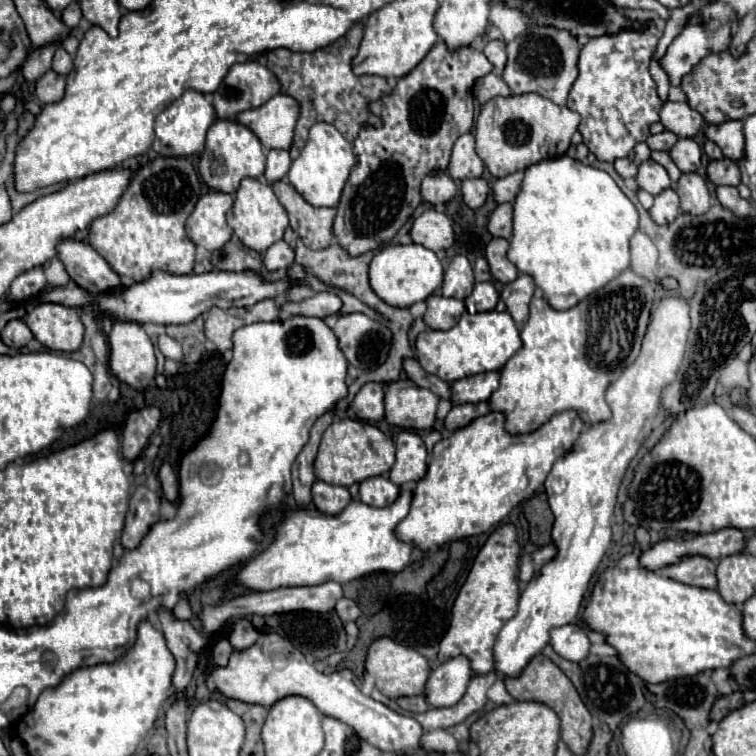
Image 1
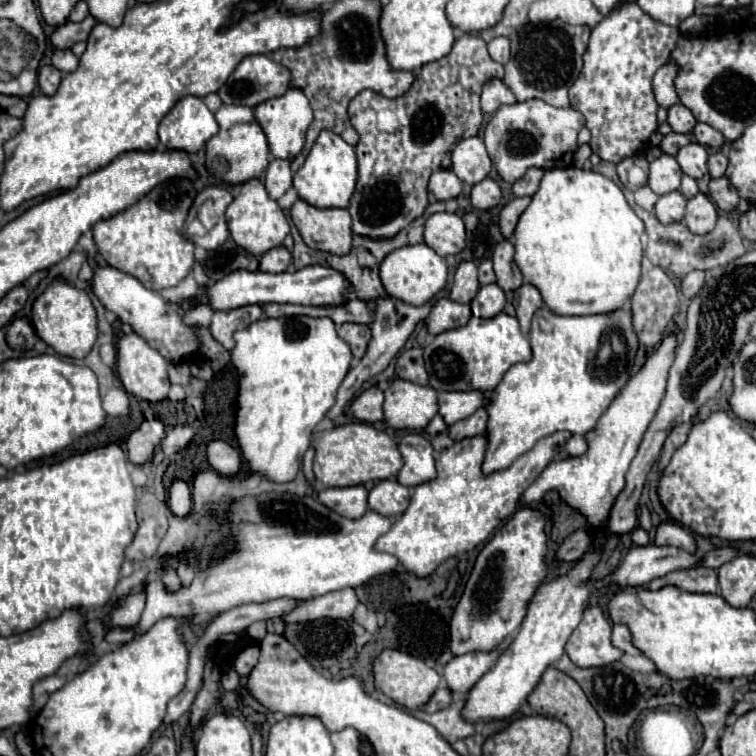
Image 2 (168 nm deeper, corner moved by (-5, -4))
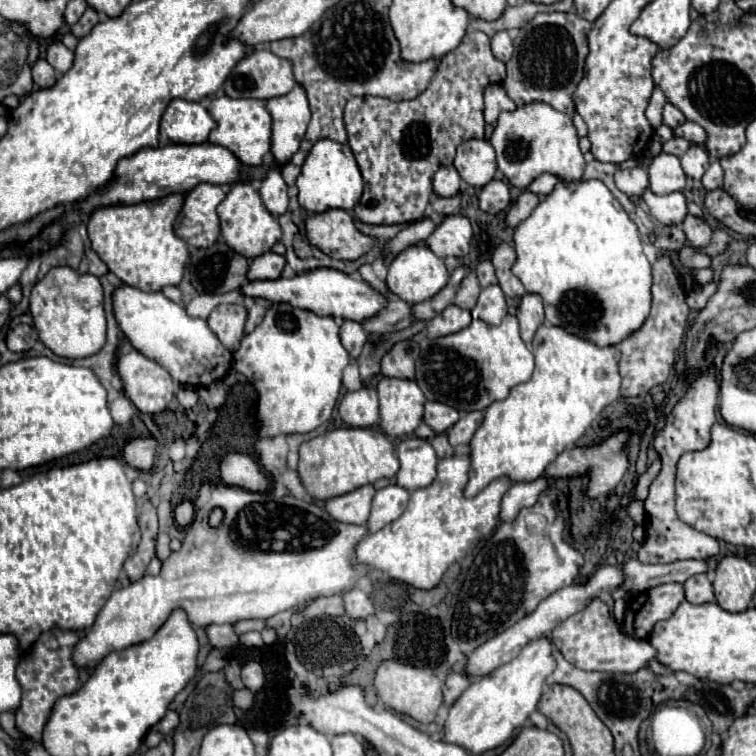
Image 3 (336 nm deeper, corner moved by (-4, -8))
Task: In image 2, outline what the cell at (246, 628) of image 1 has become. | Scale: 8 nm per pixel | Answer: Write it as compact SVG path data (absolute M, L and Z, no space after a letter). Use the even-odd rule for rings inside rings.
M250 646L238 654L238 658L234 662L234 670L240 674L242 680L246 680L256 664L258 664L258 648Z

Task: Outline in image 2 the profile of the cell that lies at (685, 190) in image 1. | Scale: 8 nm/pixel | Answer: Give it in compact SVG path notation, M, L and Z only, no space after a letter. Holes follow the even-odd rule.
M698 194L688 200L686 216L682 222L688 226L692 234L708 234L716 226L716 218L718 218L716 206L710 202L708 196Z

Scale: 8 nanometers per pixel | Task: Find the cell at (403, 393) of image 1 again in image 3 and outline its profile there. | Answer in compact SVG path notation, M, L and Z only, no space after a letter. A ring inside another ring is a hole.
M381 378L377 384L381 428L389 436L411 436L423 420L425 396L413 380Z

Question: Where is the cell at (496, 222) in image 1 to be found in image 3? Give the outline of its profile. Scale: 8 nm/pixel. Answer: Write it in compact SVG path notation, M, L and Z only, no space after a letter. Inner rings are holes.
M523 192L523 194L511 204L511 208L509 208L509 212L507 212L507 218L505 218L505 224L507 224L509 228L515 228L517 224L521 224L521 222L535 210L537 204L539 204L539 196L531 194L531 192Z

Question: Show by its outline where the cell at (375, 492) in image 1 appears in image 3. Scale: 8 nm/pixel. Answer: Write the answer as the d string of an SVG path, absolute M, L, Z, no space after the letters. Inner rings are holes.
M389 484L381 490L377 490L375 498L373 498L373 508L371 508L371 516L367 520L367 528L369 532L377 532L383 526L395 522L407 508L409 502L409 492L397 484Z

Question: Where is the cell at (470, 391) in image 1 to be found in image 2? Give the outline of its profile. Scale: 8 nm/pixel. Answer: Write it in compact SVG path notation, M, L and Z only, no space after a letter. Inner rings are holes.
M440 392L438 394L438 414L450 426L464 416L470 416L480 408L482 392Z

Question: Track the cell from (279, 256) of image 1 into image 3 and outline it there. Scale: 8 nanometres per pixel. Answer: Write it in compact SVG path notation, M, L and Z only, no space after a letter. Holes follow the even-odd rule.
M265 252L263 256L257 256L247 272L249 280L275 280L281 276L281 270L285 266L285 258L275 252Z

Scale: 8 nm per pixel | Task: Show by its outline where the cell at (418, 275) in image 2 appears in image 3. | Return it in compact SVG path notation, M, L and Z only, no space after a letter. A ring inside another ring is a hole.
M413 244L403 252L399 252L397 258L391 262L387 274L387 288L401 300L407 300L409 304L417 304L435 296L447 284L447 280L449 280L449 272L443 260L435 256L425 244Z

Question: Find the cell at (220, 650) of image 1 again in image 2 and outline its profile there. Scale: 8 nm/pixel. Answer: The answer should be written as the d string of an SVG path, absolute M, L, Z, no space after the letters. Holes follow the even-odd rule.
M228 670L228 672L222 676L222 686L224 686L224 690L234 692L234 690L240 686L240 676L236 676L234 670Z

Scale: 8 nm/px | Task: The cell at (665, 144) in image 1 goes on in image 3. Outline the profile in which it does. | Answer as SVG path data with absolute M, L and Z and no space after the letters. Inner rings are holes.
M673 136L669 142L665 142L665 144L663 144L663 152L673 154L673 156L683 156L683 154L689 150L689 146L691 146L691 142L687 142L687 140L683 140L683 138Z

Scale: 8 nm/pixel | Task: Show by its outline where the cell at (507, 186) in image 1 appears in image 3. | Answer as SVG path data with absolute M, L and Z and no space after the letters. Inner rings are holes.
M543 174L543 176L537 176L529 186L527 186L527 192L535 192L537 196L547 196L553 186L557 184L557 176L551 176L551 174Z

